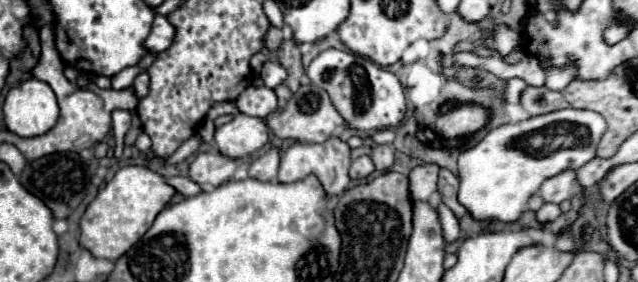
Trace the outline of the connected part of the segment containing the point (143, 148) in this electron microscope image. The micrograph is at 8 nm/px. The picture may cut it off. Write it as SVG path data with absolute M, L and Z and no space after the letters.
M144 132L138 136L135 142L135 146L141 152L145 153L149 160L156 160L158 159L157 156L154 155L151 149L151 139L150 137L145 134Z

